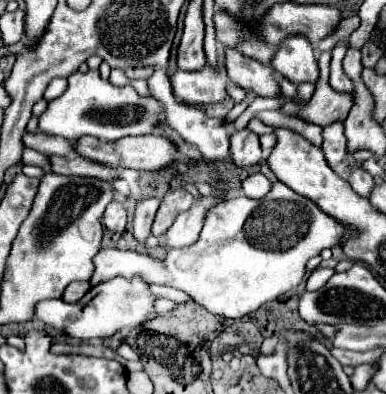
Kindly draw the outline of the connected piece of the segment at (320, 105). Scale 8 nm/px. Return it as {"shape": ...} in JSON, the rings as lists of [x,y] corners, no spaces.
{"shape":[[[322,52],[318,56],[318,66],[320,70],[326,70],[326,74],[320,74],[320,82],[316,86],[316,92],[312,100],[306,104],[294,104],[286,102],[282,110],[290,116],[298,116],[306,122],[324,126],[326,122],[336,122],[336,118],[346,118],[350,108],[354,106],[354,96],[348,92],[336,92],[328,84],[328,62],[330,62],[330,52]]]}

